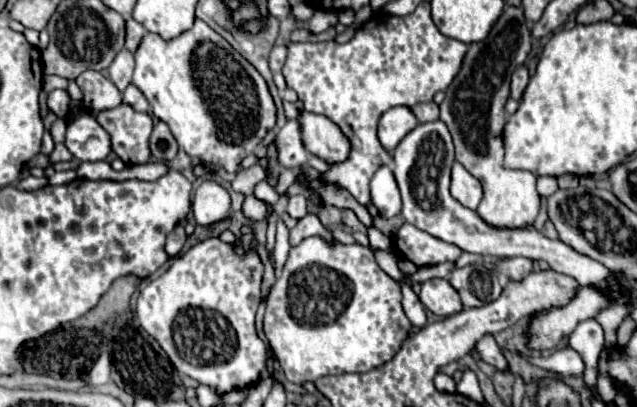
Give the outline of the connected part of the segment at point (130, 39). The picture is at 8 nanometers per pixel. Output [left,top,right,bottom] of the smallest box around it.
[126,18,146,52]

